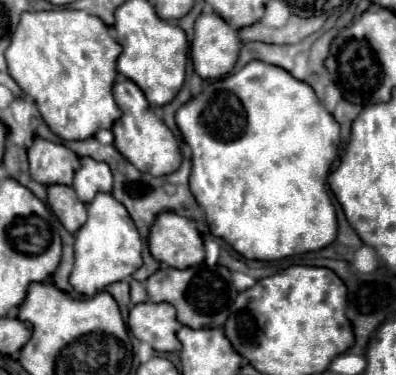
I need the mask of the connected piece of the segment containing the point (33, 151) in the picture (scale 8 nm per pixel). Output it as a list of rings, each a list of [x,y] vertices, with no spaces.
[[[35,138],[29,148],[29,166],[33,180],[49,184],[71,184],[73,174],[79,168],[79,158],[63,144],[55,144],[43,138]]]

